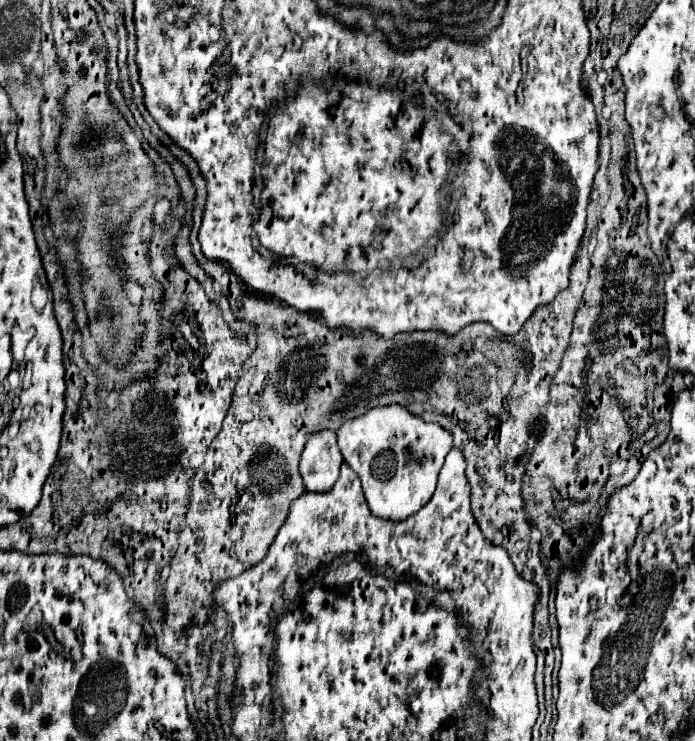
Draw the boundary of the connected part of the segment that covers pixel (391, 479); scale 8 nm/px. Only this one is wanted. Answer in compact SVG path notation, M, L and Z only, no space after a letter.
M396 403L374 407L360 419L344 423L336 435L344 461L362 481L370 511L388 521L404 521L430 501L440 467L444 465L448 451L454 447L450 431L438 423L422 421Z

